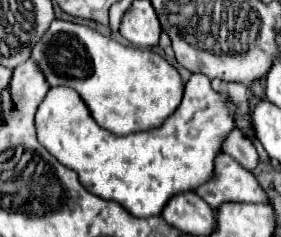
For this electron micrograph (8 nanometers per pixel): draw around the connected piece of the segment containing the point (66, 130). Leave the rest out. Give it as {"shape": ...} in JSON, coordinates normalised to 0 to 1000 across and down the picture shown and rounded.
{"shape":[[[683,312],[662,346],[655,422],[633,447],[633,473],[619,473],[569,540],[527,549],[527,557],[484,557],[456,574],[413,574],[384,557],[377,540],[356,540],[342,506],[327,498],[320,464],[306,456],[299,422],[278,405],[256,371],[178,371],[149,439],[128,473],[128,557],[135,599],[199,658],[228,700],[278,726],[285,768],[320,802],[327,819],[370,835],[370,844],[413,844],[434,861],[470,911],[484,920],[527,920],[577,903],[598,844],[641,810],[690,810],[712,776],[754,759],[769,743],[762,726],[762,675],[769,650],[790,650],[797,582],[811,582],[811,557],[826,557],[833,515],[811,489],[804,464],[804,405],[783,388],[762,388],[747,371],[747,329],[726,312]]]}

